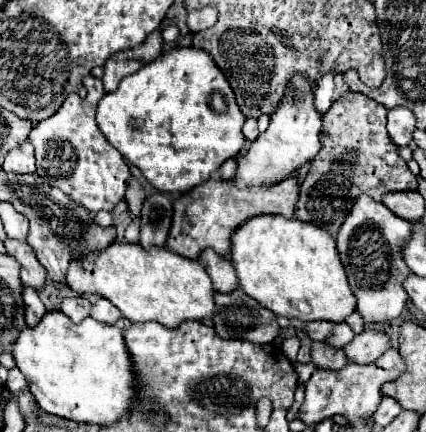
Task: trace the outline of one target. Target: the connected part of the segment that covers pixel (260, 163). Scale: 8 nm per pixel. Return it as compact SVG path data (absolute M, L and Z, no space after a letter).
M296 74L286 98L280 102L278 110L270 118L270 126L264 134L260 134L250 148L236 158L238 170L234 176L234 184L242 186L274 186L294 172L298 172L306 162L310 162L320 150L320 126L322 116L314 108L314 90L304 74Z

